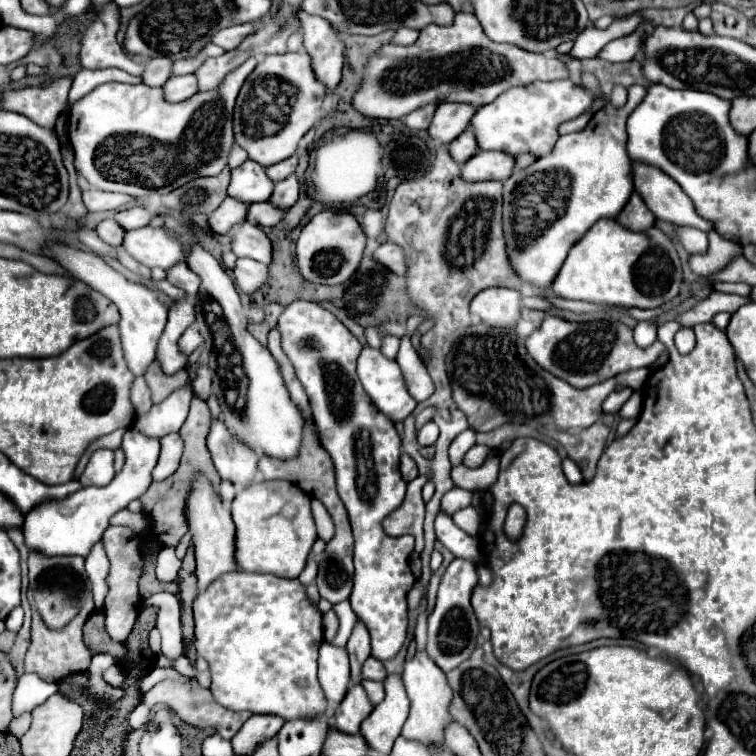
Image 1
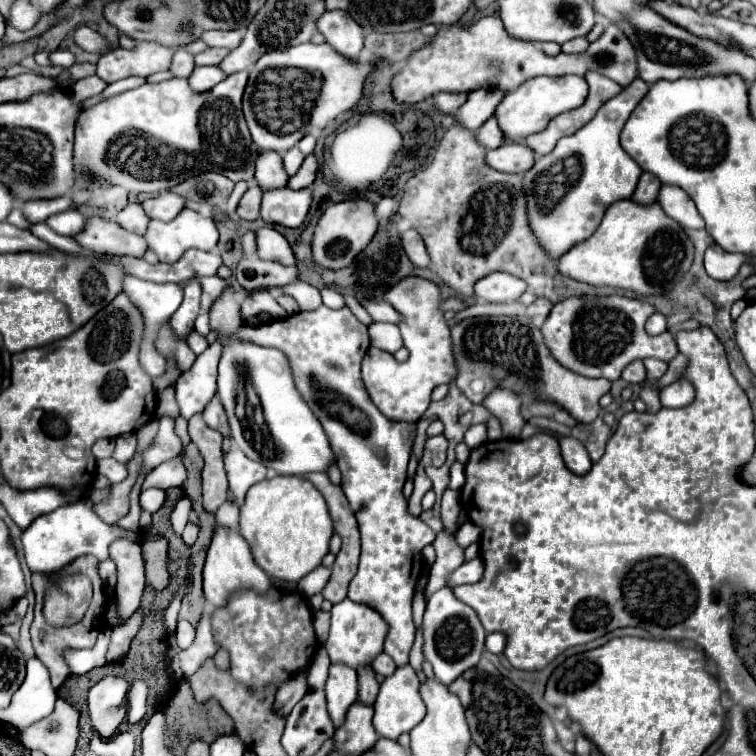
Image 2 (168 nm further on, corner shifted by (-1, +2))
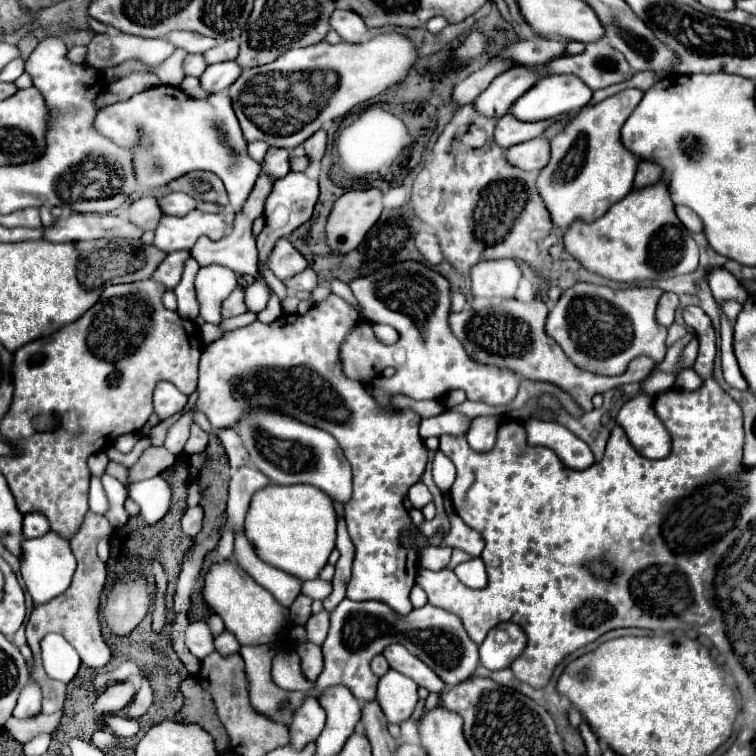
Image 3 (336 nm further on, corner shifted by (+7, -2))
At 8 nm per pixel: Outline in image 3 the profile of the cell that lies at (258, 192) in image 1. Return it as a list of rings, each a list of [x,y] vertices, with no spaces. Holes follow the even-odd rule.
[[[270,148],[260,166],[262,166],[262,172],[266,172],[270,178],[274,178],[274,180],[284,178],[290,172],[290,168],[288,168],[288,150]]]

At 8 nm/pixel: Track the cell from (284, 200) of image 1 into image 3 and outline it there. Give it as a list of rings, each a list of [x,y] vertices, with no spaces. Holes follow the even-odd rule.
[[[318,130],[314,136],[310,136],[304,142],[304,148],[306,148],[306,156],[310,158],[310,164],[320,162],[324,156],[324,150],[326,150],[326,132]]]

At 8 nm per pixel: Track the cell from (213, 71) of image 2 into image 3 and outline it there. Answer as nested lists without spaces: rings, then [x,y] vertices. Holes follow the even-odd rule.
[[[234,60],[232,62],[212,64],[200,76],[200,86],[206,92],[222,92],[222,90],[226,90],[240,76],[240,72],[242,70],[240,70],[240,66]]]

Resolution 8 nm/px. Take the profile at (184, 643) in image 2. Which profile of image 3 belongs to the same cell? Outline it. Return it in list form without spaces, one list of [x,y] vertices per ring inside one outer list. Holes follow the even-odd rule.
[[[190,622],[188,624],[188,628],[184,632],[184,644],[200,660],[214,650],[214,638],[210,636],[210,630],[204,622]]]

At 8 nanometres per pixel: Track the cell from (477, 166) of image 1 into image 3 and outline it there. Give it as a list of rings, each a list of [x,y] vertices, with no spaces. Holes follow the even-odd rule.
[[[528,140],[506,150],[506,162],[520,170],[540,170],[548,162],[548,140]]]

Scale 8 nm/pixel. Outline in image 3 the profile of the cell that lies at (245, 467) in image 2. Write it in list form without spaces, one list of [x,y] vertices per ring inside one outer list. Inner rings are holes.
[[[240,466],[232,472],[230,486],[228,486],[228,508],[226,508],[228,524],[232,530],[244,528],[244,516],[252,494],[268,484],[270,480],[252,466]]]

